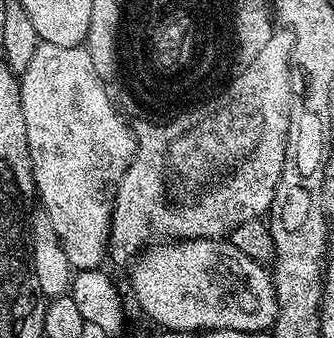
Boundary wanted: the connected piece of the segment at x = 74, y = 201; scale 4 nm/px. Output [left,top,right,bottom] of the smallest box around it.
[20,43,138,270]

